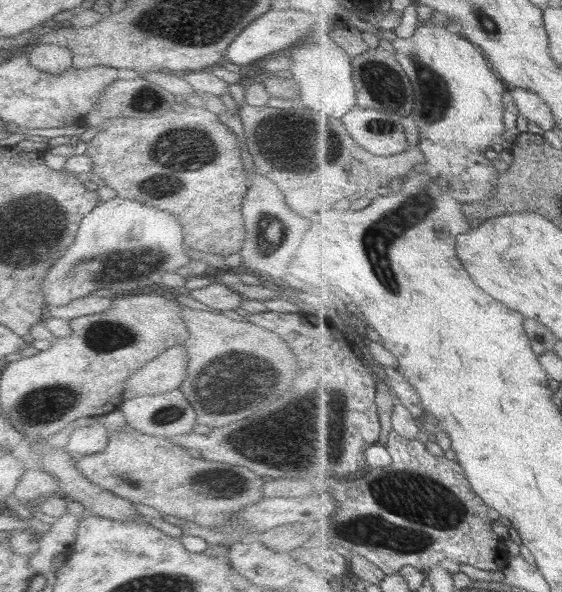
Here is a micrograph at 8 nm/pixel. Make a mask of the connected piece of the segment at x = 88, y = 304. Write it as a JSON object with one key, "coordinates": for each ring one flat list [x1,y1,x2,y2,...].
{"coordinates":[[87,295,61,307,46,305,45,311,50,314,51,318,69,321,77,317,82,317,82,315,91,315,97,312,107,311,107,309,111,307,112,301,113,299,109,299,109,297]]}

